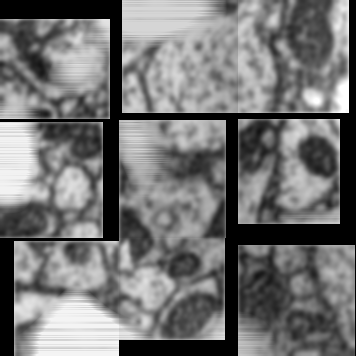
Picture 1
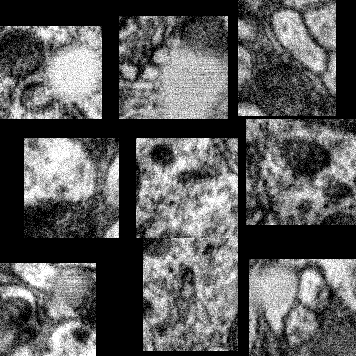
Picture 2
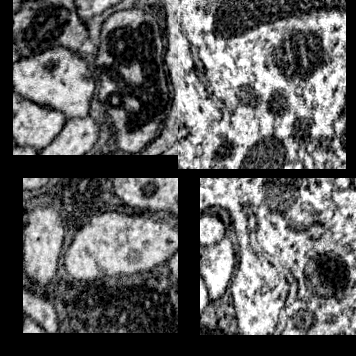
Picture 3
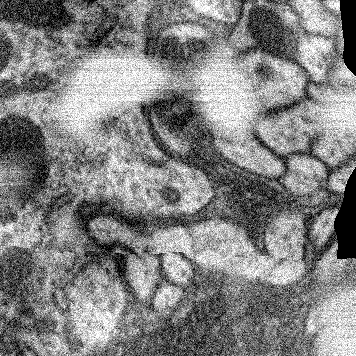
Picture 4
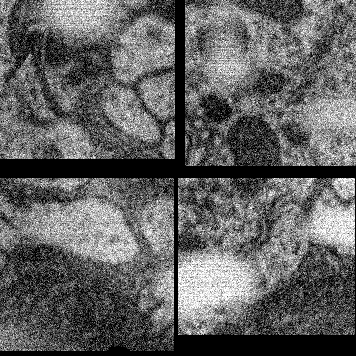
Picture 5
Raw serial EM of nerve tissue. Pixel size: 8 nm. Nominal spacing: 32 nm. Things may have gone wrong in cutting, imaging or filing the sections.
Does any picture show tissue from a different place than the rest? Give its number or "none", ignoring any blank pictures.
1

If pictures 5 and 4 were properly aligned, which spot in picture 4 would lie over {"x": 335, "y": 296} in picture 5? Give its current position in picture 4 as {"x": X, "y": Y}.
{"x": 155, "y": 349}

